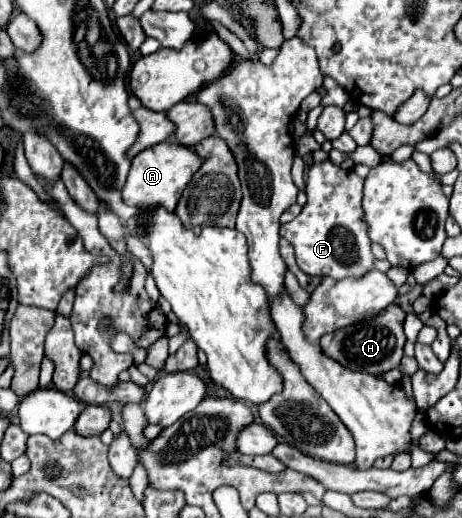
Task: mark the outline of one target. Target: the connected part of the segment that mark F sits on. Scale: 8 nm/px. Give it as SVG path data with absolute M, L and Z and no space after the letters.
M331 159L313 163L307 173L307 205L291 223L281 225L285 237L297 253L297 265L311 277L361 277L373 267L371 241L361 221L363 179L353 169L333 165Z

